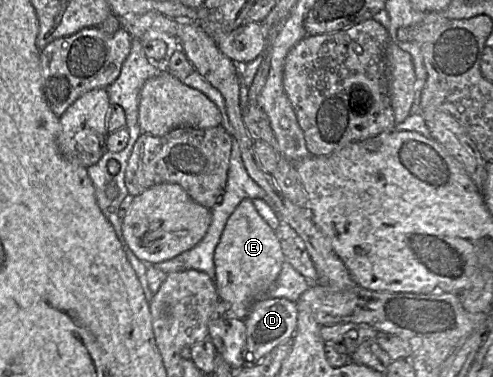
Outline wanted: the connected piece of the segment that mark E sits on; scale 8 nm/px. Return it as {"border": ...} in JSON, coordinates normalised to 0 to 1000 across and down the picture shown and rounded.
{"border":[[[511,531],[489,533],[460,584],[434,674],[438,767],[446,796],[465,809],[473,838],[495,849],[519,798],[529,790],[546,790],[540,785],[562,743],[576,695],[578,687],[558,613],[523,568]]]}

